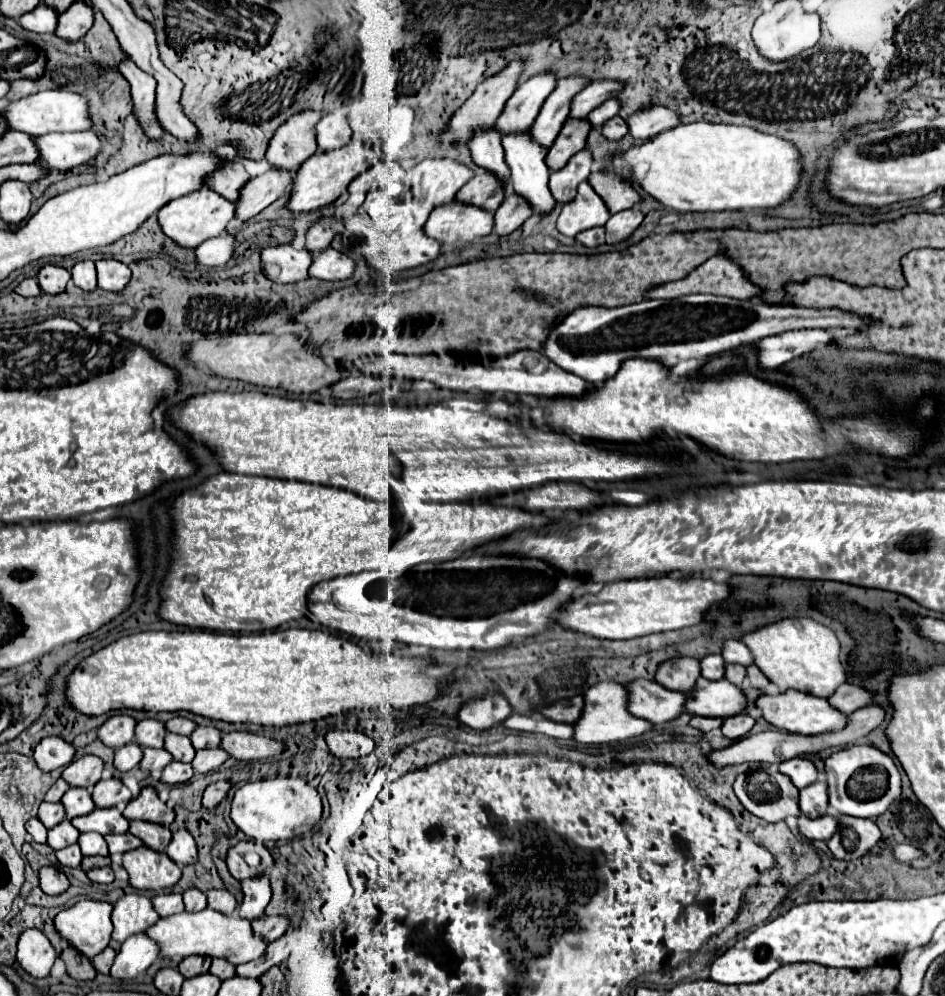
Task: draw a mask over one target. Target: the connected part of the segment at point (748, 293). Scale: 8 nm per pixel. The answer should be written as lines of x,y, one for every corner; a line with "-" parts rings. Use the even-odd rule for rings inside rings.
727,256
709,258
703,266
693,270
687,278
655,286
647,292
647,298
679,298
685,294
715,294
731,298
755,298
761,294
757,286
733,264

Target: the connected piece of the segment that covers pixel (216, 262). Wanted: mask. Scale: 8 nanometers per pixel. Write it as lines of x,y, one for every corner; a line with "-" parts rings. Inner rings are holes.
221,234
195,248
195,262
207,268
217,268
227,264
227,260
233,256
233,250
235,250
235,236

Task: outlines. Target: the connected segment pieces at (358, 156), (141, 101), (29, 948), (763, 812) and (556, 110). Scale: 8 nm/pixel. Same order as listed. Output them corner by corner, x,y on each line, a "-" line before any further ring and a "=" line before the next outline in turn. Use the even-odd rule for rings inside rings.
351,142
327,154
313,154
307,162
303,162
303,166
295,174
287,208
291,212
311,212
335,202
347,190
349,182
361,172
365,172
367,168
371,168
371,164
375,162
377,162
377,154
359,142
=
131,60
121,62
119,70
131,84
133,116
137,124
149,140
159,140
163,136
163,128
155,116
155,80
149,74
143,74
143,70
139,70
=
25,930
17,944
17,962
33,978
45,978
55,962
55,950
39,930
=
763,766
763,768
749,770
745,774
739,774
733,784
737,798
741,800
745,810
749,810
753,816
757,816
765,822
781,822
789,816
799,816
801,814
799,790
795,790
795,786
791,786
791,780
787,776
783,776
771,768
775,768
775,766
=
569,78
567,82
557,82
555,90
549,94
545,104
541,106
541,112
537,114
529,134
531,140
541,144
543,148
551,146
555,142
555,134
563,128
563,122
567,120
567,106
571,104
569,98
573,98
583,88
583,82
579,78

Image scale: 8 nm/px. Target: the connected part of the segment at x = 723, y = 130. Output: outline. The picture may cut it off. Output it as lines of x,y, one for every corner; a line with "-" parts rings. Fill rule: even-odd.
693,122
679,124
671,130
659,132
655,138
631,146
613,154
619,160
619,166
611,166
623,180
631,180
631,170
639,166
647,166
645,178
639,180
639,186
645,194
653,196
669,210
677,212
721,212
721,210
757,210
757,208
775,208
785,202
801,176
801,160
797,148
777,136
761,134
747,126
731,126
731,124
711,124
711,122

